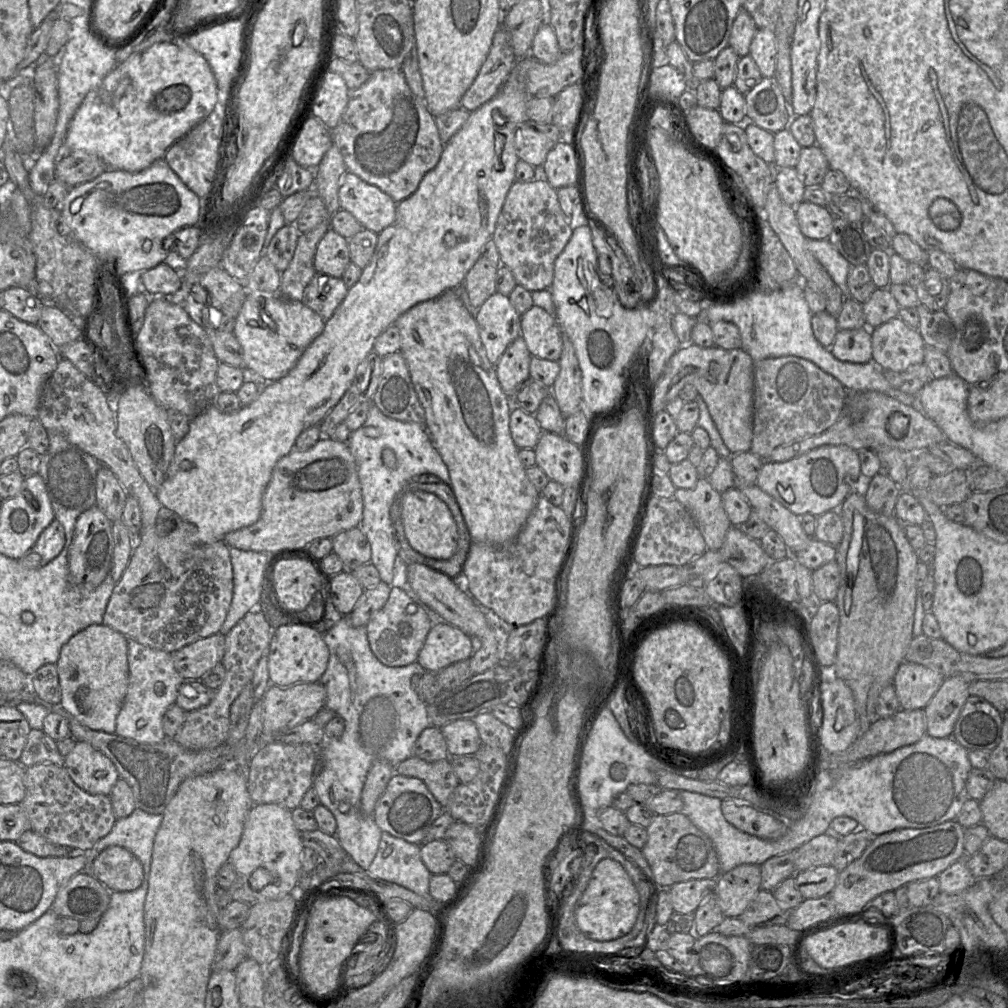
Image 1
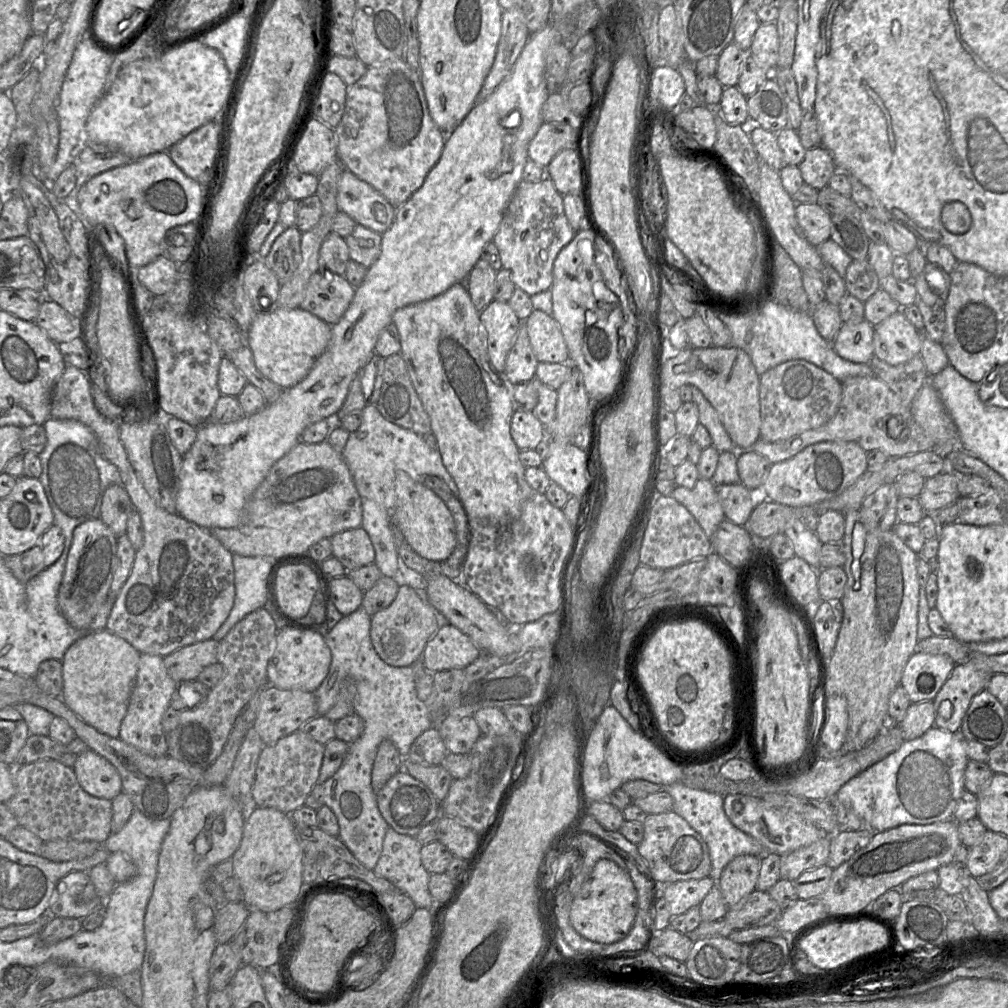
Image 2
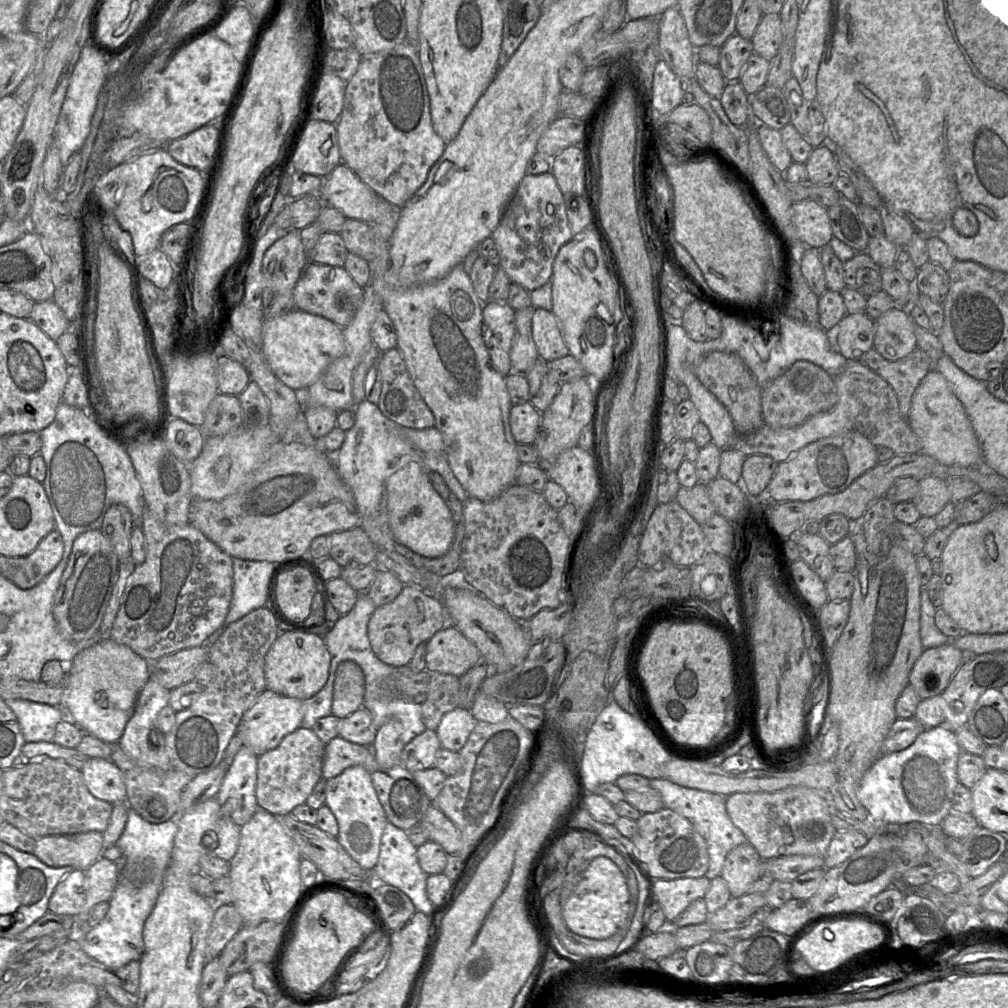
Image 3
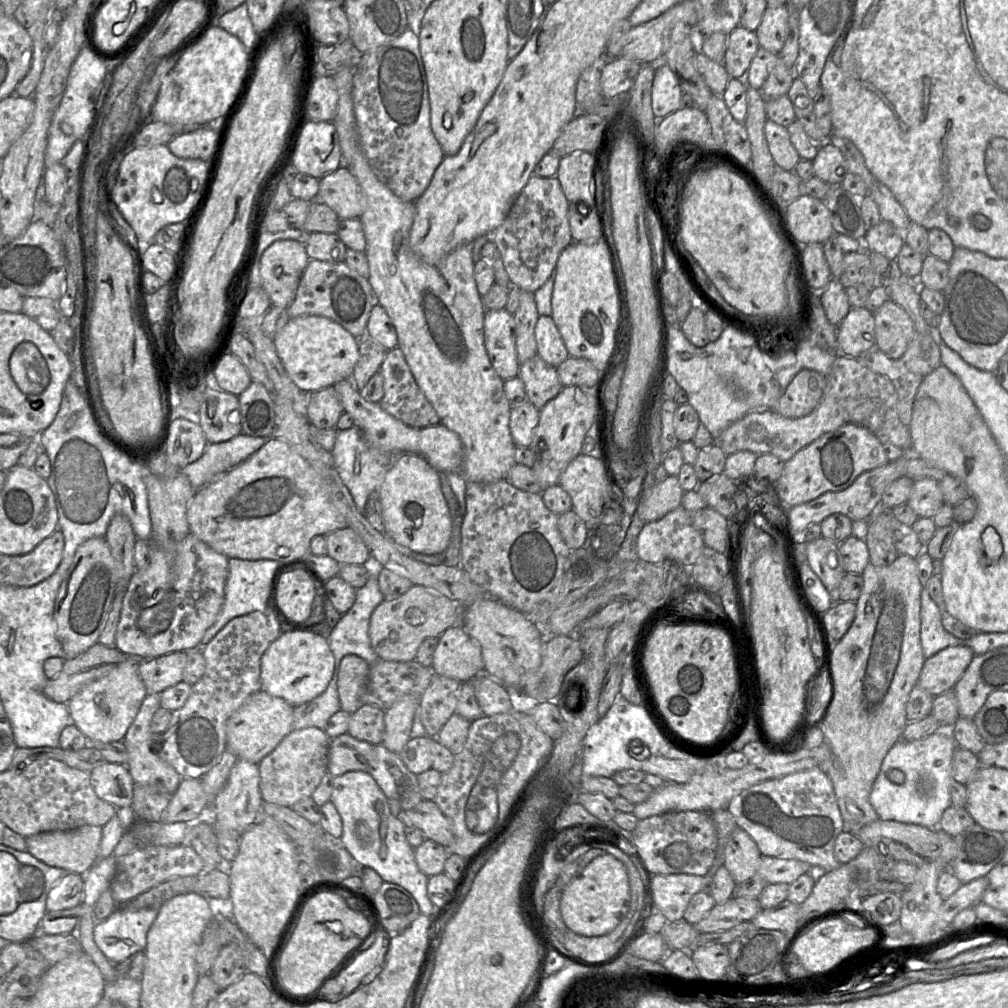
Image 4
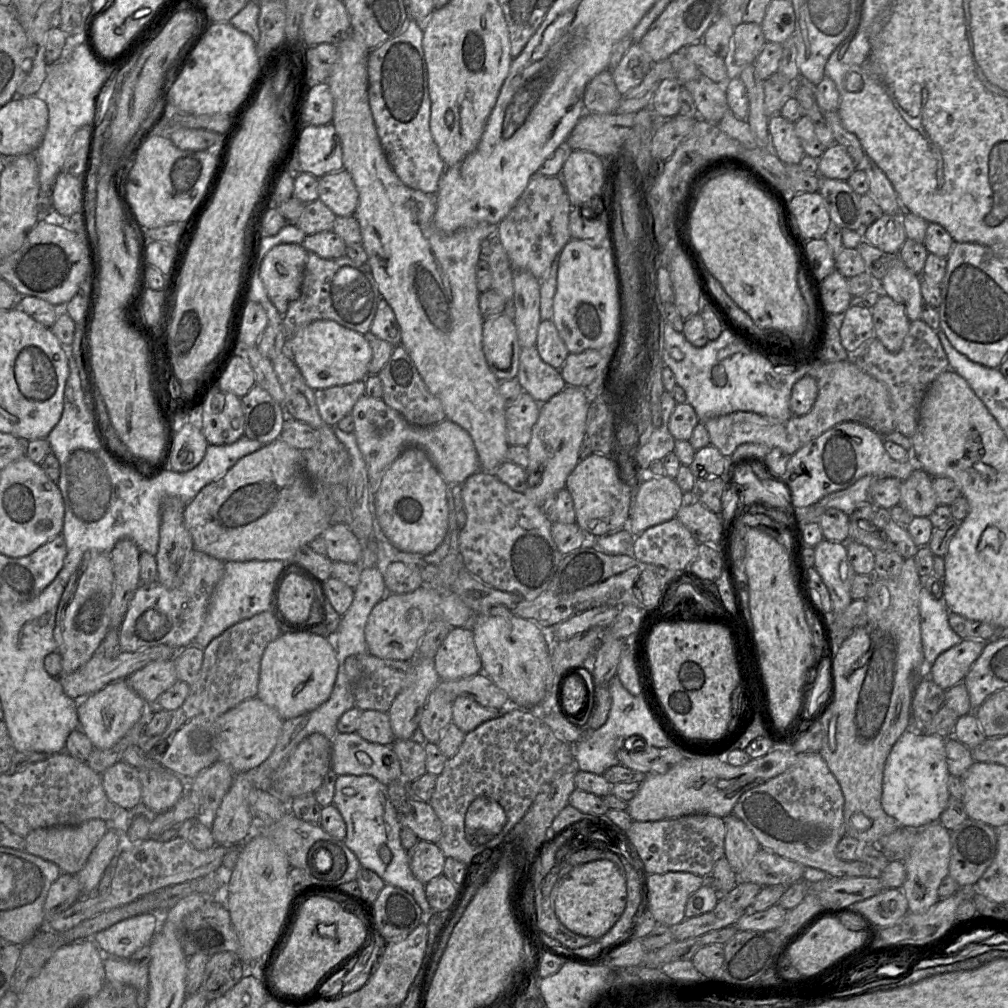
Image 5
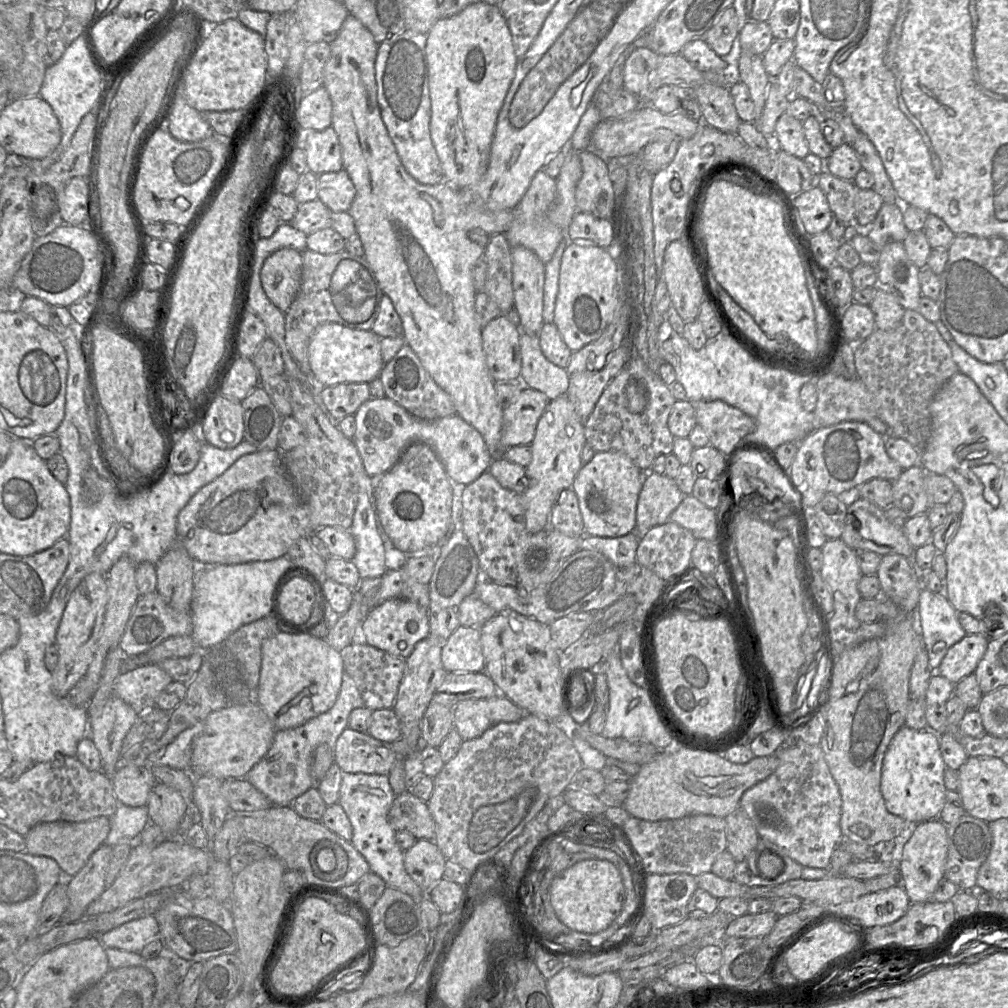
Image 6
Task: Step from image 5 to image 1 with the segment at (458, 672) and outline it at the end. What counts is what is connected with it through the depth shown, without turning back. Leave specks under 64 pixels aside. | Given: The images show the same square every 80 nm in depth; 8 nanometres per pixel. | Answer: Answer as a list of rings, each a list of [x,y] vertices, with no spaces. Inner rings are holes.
[[[447,623],[432,626],[421,648],[417,662],[426,672],[437,673],[473,655],[472,638],[461,629]]]

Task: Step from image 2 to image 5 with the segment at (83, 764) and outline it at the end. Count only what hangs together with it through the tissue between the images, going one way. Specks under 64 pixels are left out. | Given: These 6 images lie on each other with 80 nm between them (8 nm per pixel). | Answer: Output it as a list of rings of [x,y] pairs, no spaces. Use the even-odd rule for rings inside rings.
[[[119,761],[102,774],[104,791],[110,801],[120,808],[136,810],[141,806],[141,782],[138,768]]]

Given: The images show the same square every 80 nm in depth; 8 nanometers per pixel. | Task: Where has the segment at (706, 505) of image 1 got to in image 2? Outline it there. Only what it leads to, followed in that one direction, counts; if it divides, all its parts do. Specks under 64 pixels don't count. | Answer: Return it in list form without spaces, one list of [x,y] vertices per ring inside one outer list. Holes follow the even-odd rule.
[[[699,478],[692,489],[675,486],[671,496],[683,505],[710,539],[725,519],[717,487],[711,479]]]

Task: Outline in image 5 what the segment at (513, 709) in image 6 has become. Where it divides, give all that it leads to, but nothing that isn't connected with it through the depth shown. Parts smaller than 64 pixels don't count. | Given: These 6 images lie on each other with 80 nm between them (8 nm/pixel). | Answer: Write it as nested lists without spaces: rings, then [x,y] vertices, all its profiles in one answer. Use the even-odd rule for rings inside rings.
[[[459,696],[453,703],[453,721],[463,732],[469,733],[486,721],[496,719],[506,710],[484,707],[472,697]]]

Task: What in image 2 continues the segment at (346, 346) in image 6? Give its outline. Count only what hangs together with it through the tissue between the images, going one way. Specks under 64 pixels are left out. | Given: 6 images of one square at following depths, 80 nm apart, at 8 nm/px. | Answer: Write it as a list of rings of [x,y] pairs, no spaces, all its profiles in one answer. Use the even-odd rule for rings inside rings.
[[[275,304],[270,310],[256,314],[245,334],[245,343],[259,372],[282,389],[288,389],[307,376],[325,351],[331,339],[331,327],[300,307],[286,309]]]

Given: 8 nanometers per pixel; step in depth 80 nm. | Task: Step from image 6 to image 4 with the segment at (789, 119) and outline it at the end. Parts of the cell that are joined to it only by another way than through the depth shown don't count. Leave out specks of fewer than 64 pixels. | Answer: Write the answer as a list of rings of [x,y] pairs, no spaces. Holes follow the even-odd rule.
[[[767,120],[764,134],[775,164],[783,170],[793,171],[800,156],[790,141],[787,127]]]

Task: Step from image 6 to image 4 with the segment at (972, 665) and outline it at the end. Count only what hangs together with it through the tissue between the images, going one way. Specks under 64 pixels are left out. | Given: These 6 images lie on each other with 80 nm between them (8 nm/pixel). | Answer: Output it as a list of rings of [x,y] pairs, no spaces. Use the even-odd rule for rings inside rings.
[[[963,642],[944,648],[925,659],[917,684],[934,697],[951,690],[974,656]]]

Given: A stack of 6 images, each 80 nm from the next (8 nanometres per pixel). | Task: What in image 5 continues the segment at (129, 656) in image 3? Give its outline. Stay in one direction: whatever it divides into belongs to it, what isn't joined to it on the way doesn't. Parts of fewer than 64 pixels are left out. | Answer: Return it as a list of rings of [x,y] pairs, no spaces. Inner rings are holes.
[[[125,679],[111,682],[101,690],[78,701],[79,728],[95,748],[109,749],[138,721],[145,705],[145,701],[129,686]]]

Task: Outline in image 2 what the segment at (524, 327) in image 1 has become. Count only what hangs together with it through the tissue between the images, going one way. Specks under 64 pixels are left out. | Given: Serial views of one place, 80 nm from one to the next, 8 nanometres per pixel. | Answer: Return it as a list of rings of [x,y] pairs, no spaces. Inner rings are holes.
[[[533,309],[524,324],[532,350],[539,362],[569,362],[567,345],[553,316],[540,309]]]

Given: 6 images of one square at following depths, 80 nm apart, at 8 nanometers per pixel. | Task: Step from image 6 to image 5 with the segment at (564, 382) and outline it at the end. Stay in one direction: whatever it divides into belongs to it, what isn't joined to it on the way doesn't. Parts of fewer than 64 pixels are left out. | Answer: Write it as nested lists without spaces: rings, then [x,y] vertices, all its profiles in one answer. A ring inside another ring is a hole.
[[[536,346],[521,348],[517,379],[523,391],[539,404],[545,403],[567,386],[560,370],[545,363]]]

